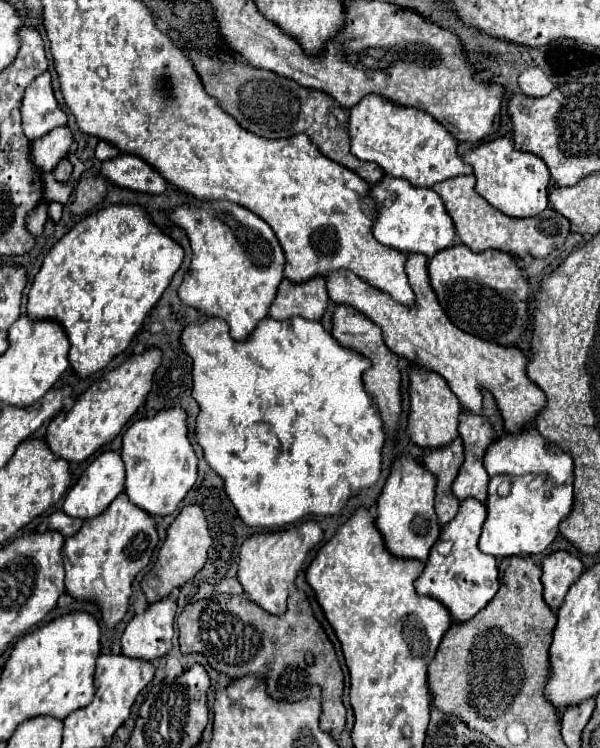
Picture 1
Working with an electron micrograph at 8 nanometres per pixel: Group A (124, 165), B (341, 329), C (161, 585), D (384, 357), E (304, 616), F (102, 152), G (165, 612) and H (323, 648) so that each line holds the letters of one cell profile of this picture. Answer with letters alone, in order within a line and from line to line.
A
B D
C
E H
F
G

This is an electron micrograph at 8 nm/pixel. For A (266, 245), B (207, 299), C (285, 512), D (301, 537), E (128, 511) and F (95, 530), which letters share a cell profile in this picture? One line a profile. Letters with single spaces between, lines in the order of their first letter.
A B
C
D
E F

